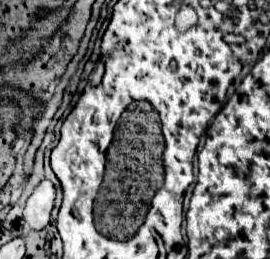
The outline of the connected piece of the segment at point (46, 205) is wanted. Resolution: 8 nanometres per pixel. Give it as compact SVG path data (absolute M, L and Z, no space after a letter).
M43 180L29 196L23 218L33 230L43 230L49 224L49 216L55 202L55 188L49 180Z

